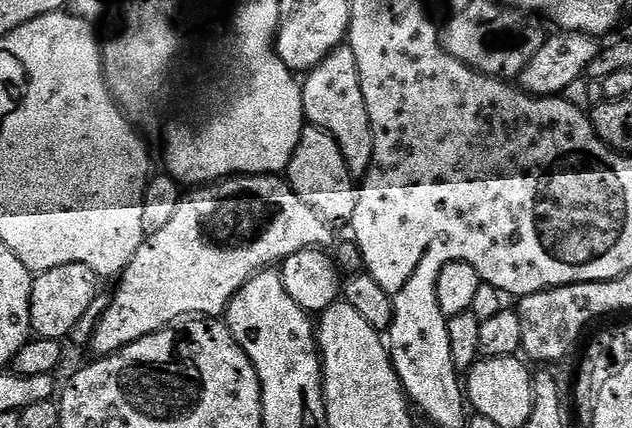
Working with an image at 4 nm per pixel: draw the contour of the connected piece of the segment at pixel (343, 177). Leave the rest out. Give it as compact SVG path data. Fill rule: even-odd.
M313 126L303 129L284 176L300 202L314 210L325 224L346 226L349 225L352 214L356 214L358 190L355 177L351 176L344 162L344 154L340 154L340 146L336 146L336 142L324 130Z

